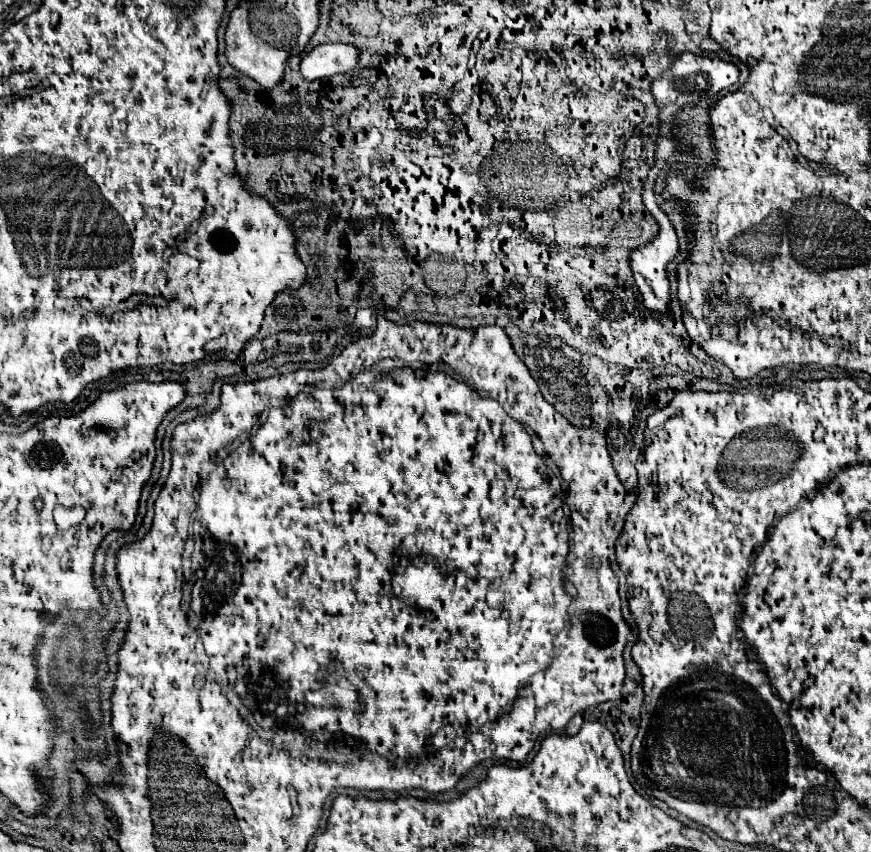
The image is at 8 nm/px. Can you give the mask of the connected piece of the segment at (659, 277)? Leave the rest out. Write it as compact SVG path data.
M654 166L650 172L648 172L648 180L644 184L644 192L642 192L642 200L644 200L644 206L646 210L654 216L654 220L658 222L658 236L632 250L630 252L630 268L632 268L632 276L634 276L634 284L638 288L638 292L642 294L642 300L644 300L644 306L648 310L656 310L656 312L666 312L668 310L668 302L670 302L670 286L668 286L668 274L666 274L666 264L678 254L678 238L676 238L676 232L672 228L672 222L668 220L668 216L658 208L656 204L656 198L654 198L654 182L656 182L656 176L658 176L658 168Z

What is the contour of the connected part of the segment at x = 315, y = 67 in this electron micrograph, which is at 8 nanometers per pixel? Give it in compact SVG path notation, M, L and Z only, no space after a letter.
M322 44L302 58L302 74L308 80L318 80L334 74L350 74L358 64L360 50L352 44Z

